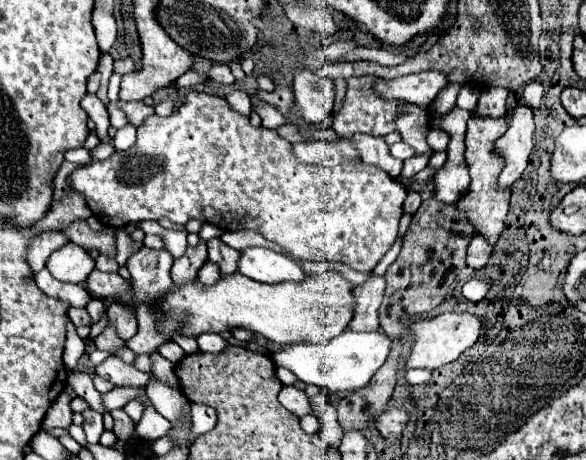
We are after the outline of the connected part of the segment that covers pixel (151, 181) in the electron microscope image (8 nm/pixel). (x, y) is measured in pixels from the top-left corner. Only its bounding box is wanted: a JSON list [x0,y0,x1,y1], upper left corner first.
[71,92,407,272]

